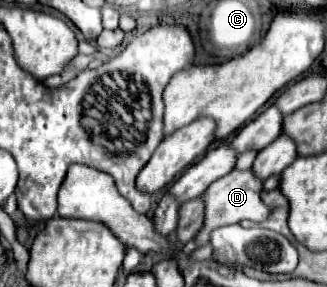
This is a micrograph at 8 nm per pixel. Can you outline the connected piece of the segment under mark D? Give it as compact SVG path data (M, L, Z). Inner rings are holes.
M234 169L230 171L230 175L224 175L222 179L214 181L204 197L206 197L206 219L204 219L204 227L200 229L198 237L196 237L196 243L198 247L206 245L208 243L208 237L210 237L210 231L214 231L216 227L222 227L222 225L230 225L230 223L240 223L244 219L250 219L254 223L262 223L270 217L272 213L272 207L266 205L262 199L260 199L260 191L262 191L262 185L264 181L260 181L256 175L254 175L254 169L246 169L246 171L240 171L240 169Z

